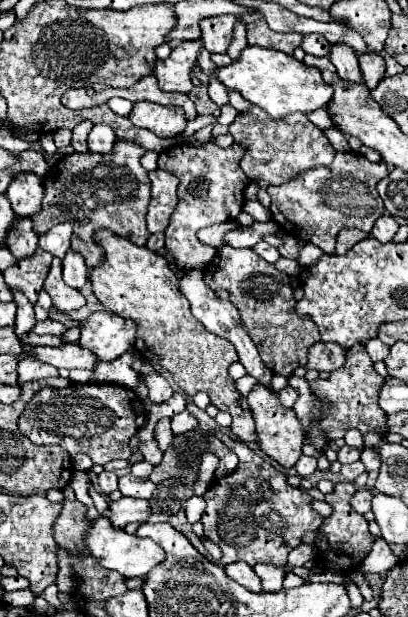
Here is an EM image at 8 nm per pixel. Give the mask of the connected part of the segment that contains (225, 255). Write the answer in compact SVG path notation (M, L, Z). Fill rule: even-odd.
M225 245L215 255L213 267L209 265L203 273L203 279L217 297L227 299L237 307L243 329L259 349L263 363L275 375L289 377L293 369L307 363L307 351L319 341L319 329L313 325L313 319L297 315L297 299L293 295L291 277L285 271L263 261L253 253L253 249L235 249Z

